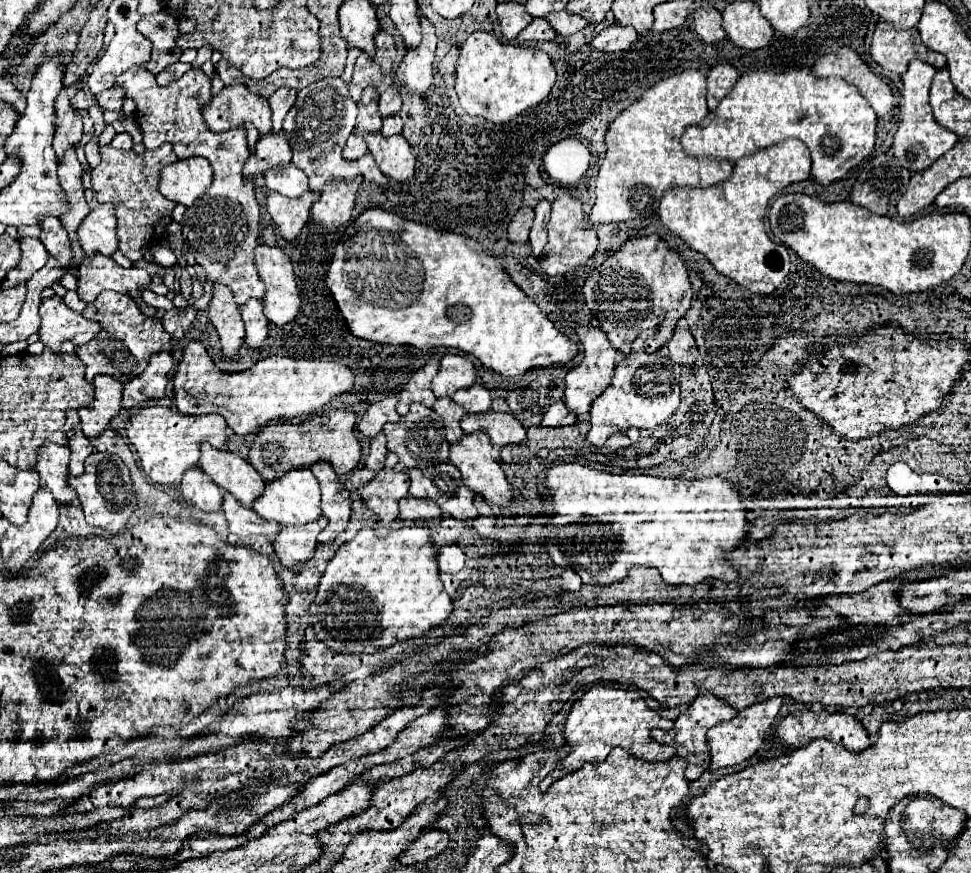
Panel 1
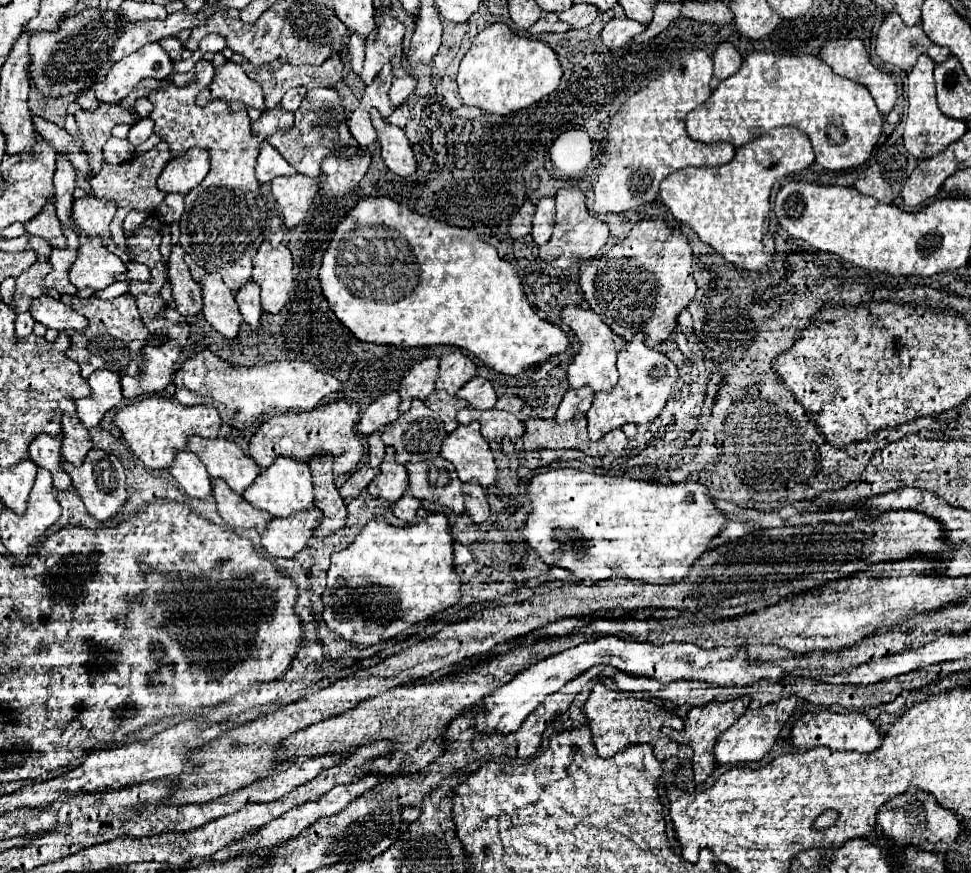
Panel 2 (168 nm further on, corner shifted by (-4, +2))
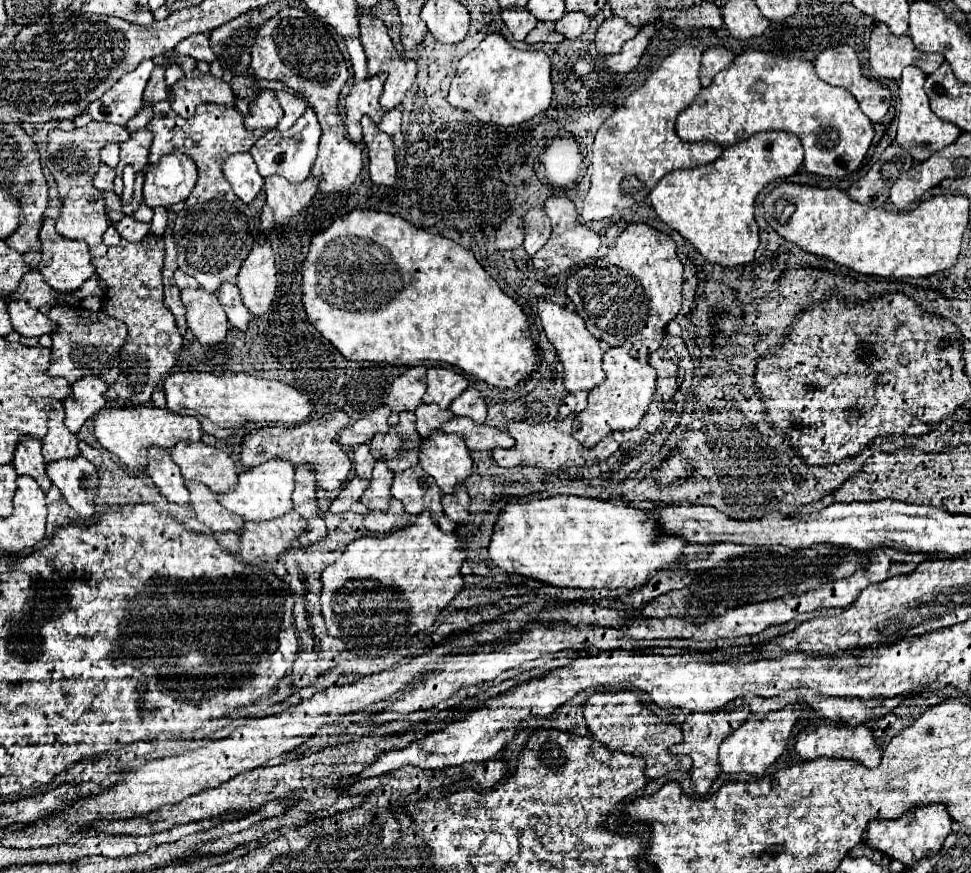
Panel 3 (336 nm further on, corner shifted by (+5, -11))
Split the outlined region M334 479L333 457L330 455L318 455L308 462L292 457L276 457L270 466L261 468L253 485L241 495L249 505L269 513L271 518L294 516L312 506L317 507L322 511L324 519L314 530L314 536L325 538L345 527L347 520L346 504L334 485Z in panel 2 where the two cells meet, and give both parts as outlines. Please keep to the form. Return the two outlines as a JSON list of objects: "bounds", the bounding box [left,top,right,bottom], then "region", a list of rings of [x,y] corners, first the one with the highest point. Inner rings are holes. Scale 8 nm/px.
[{"bounds":[308,455,346,538],"region":[[[318,455],[308,461],[308,465],[313,483],[314,506],[324,515],[321,524],[314,530],[314,536],[325,538],[345,527],[346,504],[334,485],[333,457]]]},{"bounds":[241,457,314,518],"region":[[[276,457],[270,466],[261,468],[253,485],[246,488],[245,493],[241,495],[249,505],[269,513],[271,518],[294,516],[297,512],[312,508],[314,492],[308,462],[292,457]]]}]

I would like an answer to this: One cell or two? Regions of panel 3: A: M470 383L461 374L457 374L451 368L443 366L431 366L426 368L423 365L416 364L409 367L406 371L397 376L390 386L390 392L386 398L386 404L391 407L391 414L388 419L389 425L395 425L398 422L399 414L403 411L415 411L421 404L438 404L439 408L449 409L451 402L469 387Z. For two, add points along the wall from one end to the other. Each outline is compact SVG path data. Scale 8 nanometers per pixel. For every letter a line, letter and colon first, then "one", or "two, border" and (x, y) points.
A: two, border (427, 369), (426, 387), (421, 398), (424, 402)

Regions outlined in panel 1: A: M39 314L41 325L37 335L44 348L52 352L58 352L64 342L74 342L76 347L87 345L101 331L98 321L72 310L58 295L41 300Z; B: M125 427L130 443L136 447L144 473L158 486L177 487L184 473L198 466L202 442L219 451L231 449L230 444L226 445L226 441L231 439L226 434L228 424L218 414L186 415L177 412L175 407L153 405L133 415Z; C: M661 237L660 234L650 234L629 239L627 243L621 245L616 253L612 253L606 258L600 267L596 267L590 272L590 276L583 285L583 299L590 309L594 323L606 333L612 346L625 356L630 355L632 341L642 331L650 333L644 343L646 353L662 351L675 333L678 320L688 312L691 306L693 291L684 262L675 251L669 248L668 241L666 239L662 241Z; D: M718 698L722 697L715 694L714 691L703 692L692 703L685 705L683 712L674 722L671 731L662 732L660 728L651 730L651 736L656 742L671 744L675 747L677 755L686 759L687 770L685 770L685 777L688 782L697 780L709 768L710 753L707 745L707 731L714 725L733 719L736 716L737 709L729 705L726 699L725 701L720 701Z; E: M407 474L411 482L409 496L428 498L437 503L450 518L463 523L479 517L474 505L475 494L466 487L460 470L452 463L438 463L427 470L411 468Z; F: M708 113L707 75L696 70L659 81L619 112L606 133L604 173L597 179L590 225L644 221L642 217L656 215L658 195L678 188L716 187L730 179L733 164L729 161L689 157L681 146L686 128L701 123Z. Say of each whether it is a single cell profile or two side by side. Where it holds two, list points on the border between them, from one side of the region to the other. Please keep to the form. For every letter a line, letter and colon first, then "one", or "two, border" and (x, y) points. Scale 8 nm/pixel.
A: one
B: one
C: one
D: one
E: one
F: one

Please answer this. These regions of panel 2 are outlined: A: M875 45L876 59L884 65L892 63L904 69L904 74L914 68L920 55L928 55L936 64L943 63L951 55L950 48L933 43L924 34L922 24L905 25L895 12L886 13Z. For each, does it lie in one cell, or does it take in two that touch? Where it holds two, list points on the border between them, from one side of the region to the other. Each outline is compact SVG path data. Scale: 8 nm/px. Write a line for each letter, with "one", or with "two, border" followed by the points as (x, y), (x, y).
A: one

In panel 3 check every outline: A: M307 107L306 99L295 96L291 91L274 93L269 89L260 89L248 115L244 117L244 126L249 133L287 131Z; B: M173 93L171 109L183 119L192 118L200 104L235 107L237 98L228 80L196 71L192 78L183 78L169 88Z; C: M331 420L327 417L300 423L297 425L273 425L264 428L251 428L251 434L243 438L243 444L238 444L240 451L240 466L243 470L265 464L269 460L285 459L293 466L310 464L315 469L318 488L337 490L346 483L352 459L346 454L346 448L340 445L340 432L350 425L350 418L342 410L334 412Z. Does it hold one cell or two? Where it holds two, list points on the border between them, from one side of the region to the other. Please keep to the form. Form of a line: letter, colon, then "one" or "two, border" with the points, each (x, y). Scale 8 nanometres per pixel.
A: two, border (276, 93), (275, 97), (283, 115), (276, 124), (275, 130)
B: one
C: one

